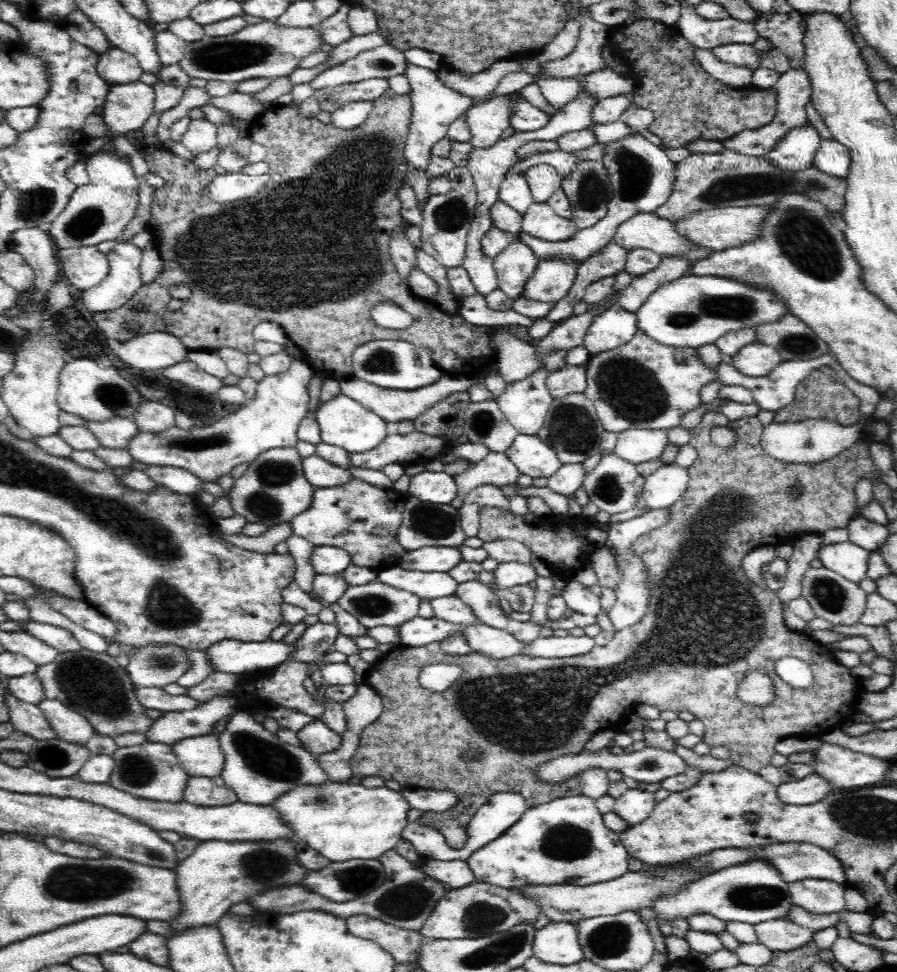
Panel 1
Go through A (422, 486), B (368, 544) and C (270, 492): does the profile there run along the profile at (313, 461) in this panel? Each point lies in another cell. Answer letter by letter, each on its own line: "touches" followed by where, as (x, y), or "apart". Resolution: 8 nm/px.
A: apart
B: touches (333, 485)
C: touches (303, 474)

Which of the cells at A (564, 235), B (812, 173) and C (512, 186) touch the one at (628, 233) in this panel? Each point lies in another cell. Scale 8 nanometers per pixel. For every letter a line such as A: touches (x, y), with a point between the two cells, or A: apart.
A: apart
B: touches (662, 217)
C: apart

